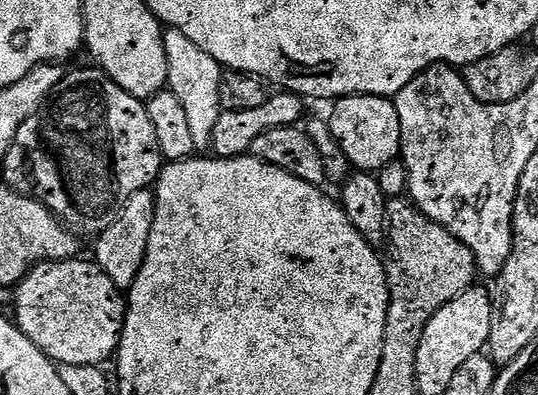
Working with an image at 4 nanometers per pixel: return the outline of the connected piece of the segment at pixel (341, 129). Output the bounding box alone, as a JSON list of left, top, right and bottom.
[327,95,401,173]

